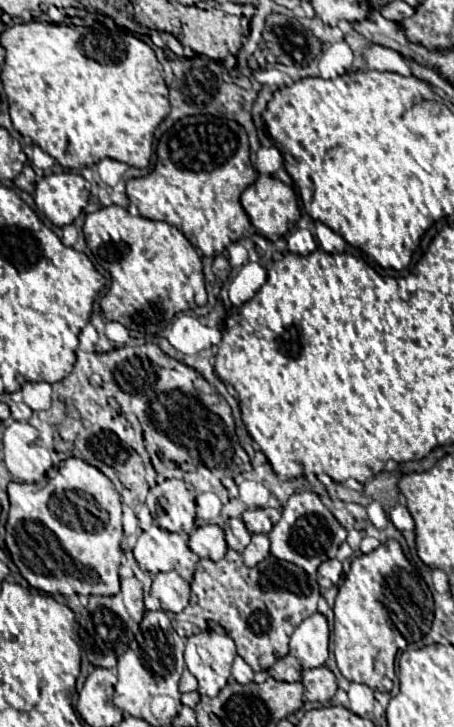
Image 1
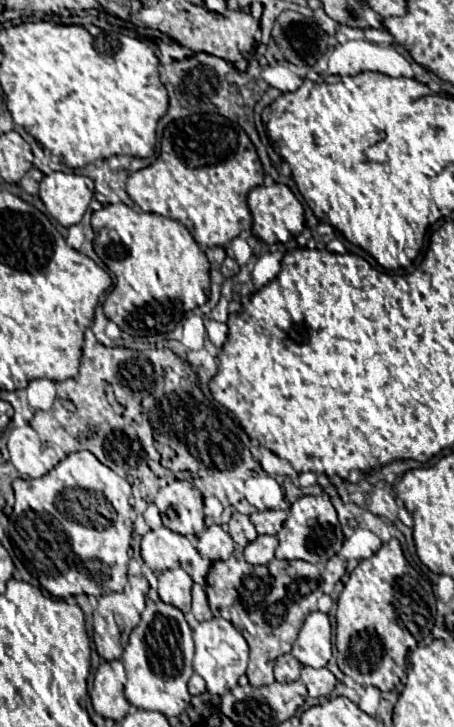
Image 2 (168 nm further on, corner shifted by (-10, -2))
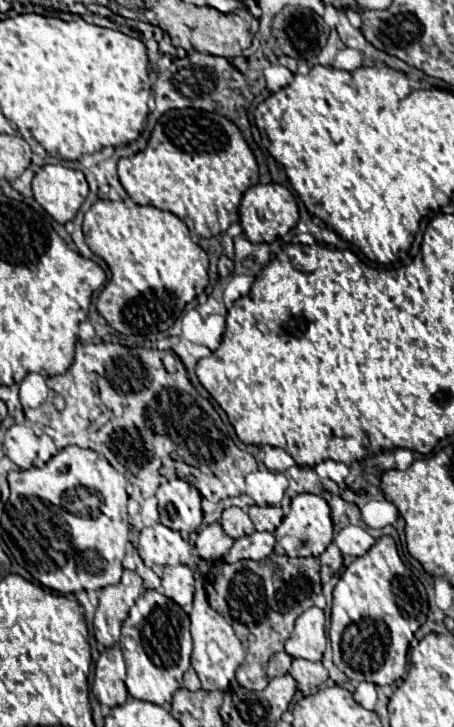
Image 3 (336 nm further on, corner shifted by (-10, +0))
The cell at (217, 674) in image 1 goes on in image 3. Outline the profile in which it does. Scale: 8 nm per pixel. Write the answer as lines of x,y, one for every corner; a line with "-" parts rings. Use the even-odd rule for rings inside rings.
198,579
195,582
194,610
190,614
190,632
194,640
194,652
192,652
192,668
196,670
202,688
204,690
226,690
230,682
236,676
236,670
246,658
246,646
238,640
234,634
232,626
216,612
210,608
204,592
204,580

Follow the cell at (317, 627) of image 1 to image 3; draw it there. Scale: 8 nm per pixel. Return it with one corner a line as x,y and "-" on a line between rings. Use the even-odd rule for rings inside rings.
316,606
308,608
298,620
292,636
286,640
286,652
292,658
318,662
326,650
326,618

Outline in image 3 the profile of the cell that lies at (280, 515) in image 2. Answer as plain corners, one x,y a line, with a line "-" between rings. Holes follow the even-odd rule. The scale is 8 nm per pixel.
250,506
248,510
250,520
254,522
256,530
264,530
264,532
274,532
280,522
282,522
282,508
278,506

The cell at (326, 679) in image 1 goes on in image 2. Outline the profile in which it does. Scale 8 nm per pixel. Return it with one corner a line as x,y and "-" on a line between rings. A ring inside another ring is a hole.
302,666
300,680
308,688
308,696
314,696
314,698
328,696
334,690
334,686
336,686
336,678
334,678
334,674
328,668
314,670
310,666

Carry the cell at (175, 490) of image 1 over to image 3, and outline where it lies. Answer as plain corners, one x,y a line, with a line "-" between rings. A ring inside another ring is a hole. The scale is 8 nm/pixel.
168,480
160,484
158,492
158,512
160,522
178,532
194,532
202,524
200,492
182,480

